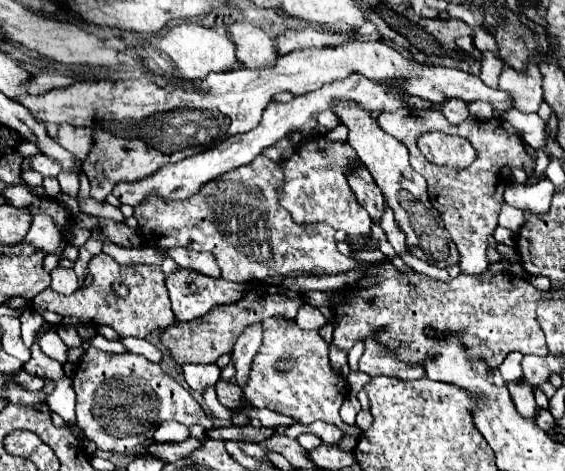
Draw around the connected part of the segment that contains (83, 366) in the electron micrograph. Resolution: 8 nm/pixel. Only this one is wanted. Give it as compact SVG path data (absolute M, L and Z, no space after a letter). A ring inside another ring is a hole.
M91 346L77 362L77 370L73 374L73 388L77 394L77 406L75 406L77 426L81 428L81 432L85 432L85 438L93 440L97 448L103 452L123 454L123 452L131 452L131 446L139 446L147 442L147 426L149 428L153 426L153 418L155 422L175 420L185 426L199 424L203 428L213 428L213 420L203 412L201 404L179 382L175 382L169 374L165 374L159 364L153 364L139 354L111 354Z

